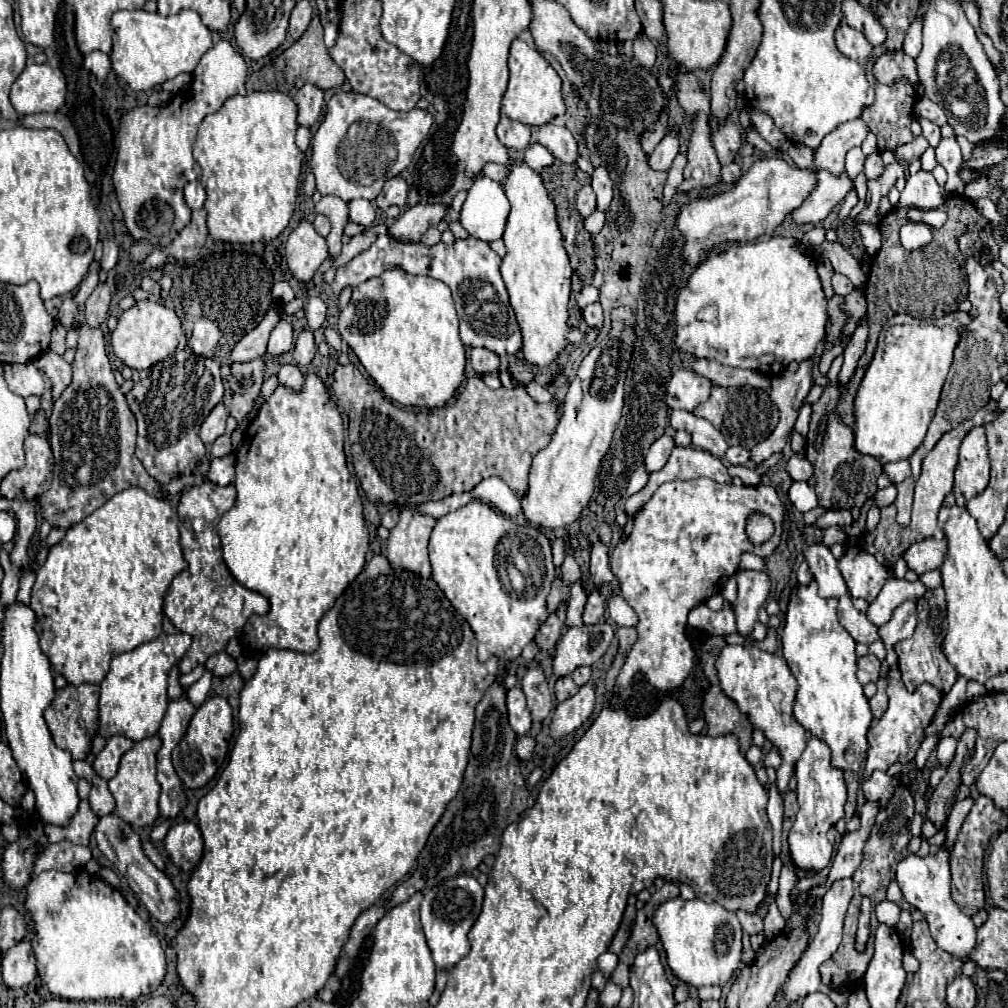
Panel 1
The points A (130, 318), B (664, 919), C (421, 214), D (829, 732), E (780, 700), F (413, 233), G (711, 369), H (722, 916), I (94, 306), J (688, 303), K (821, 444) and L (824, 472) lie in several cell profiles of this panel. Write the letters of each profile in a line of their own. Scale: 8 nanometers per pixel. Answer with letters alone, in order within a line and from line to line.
A
B H
C F
D
E
G
I
J
K L

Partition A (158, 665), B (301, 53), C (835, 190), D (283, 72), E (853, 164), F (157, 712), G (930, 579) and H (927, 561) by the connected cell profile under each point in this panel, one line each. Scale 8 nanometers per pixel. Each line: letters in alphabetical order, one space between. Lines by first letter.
A F
B D
C
E
G
H

